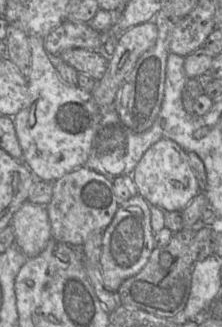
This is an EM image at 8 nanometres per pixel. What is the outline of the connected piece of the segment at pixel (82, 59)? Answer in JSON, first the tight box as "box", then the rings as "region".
{"box":[59,48,109,81],"region":[[[73,48],[62,51],[59,58],[78,73],[84,73],[98,81],[107,69],[109,56],[105,56],[101,52]]]}

